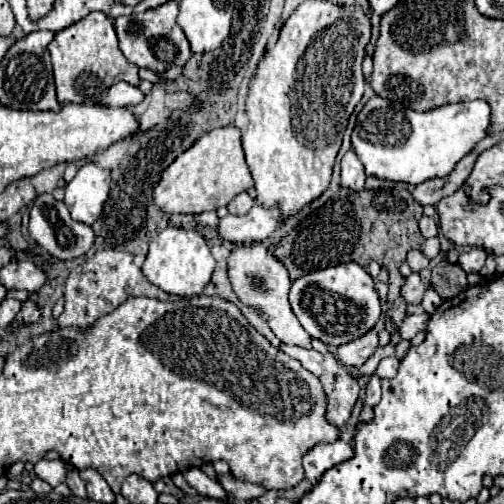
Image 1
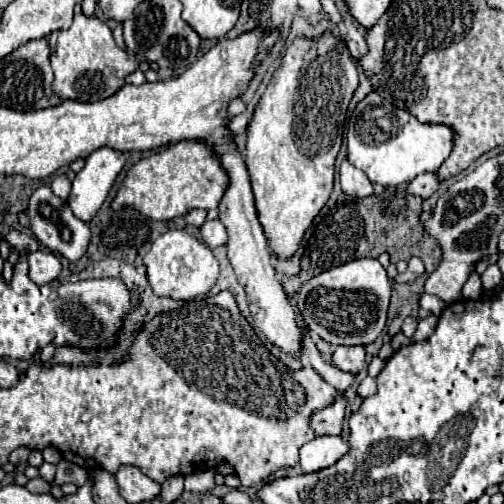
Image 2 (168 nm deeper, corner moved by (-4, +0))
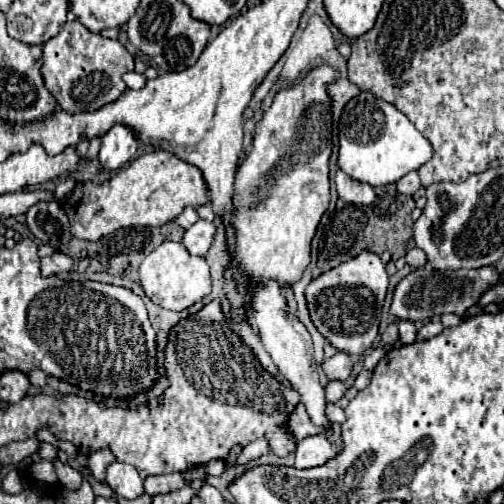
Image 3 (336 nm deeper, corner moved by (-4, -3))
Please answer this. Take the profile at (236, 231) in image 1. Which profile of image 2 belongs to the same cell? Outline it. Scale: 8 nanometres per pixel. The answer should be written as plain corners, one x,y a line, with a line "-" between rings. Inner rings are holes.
206,220
202,226
200,226
200,234
202,234
202,242
210,248
218,248
218,246
224,246
226,240
228,240
228,234
226,234
226,228
220,220

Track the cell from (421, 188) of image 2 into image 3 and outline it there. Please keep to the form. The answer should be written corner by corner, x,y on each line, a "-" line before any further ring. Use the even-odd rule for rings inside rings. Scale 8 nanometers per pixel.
418,171
408,173
406,177
402,177
402,181
398,181
398,183
396,183
396,187
398,187
398,191
400,191
400,193
404,193
404,195
416,195
416,193
418,193
418,189
422,187
420,177
418,177

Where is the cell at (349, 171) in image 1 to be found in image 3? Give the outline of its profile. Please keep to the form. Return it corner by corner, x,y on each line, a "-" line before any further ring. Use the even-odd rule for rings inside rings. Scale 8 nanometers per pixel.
344,171
336,173
336,189
338,189
338,197
344,199
346,203
354,203
354,205
370,205
376,197
374,189
366,183
360,183
356,179
352,179
350,175
346,175

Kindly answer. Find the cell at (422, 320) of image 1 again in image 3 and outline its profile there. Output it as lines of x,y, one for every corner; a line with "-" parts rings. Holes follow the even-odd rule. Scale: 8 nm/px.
400,321
398,323
398,329
400,329
400,341
402,343
412,343
414,337
416,337
416,327
412,321

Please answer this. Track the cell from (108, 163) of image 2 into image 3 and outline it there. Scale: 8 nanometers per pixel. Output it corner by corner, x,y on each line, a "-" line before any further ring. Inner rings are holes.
114,125
106,137
102,137
98,161
104,171
116,171
124,167
134,153
138,151
138,139
132,133
132,129
124,125

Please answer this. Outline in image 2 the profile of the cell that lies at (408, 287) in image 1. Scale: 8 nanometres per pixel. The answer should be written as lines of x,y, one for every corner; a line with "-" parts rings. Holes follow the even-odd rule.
422,294
422,298
420,298
420,308
426,308
426,310
430,310
434,316
440,316
442,310
446,308
446,302
442,302
438,296

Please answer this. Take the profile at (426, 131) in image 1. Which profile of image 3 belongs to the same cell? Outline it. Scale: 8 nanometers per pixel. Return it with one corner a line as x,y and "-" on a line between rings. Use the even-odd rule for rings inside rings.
366,91
346,103
340,119
338,167
356,181
370,183
372,187
398,183
404,175
420,169
432,157
434,149
430,141
424,139
410,119
394,105

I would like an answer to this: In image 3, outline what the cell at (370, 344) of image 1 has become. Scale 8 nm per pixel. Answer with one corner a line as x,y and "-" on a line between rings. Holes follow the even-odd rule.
338,351
334,357
324,359
322,367
324,367
324,373
326,373
328,379
340,379
340,381
346,381
346,379
350,377
350,373
352,373
354,363
352,363
352,359
350,359
348,353

